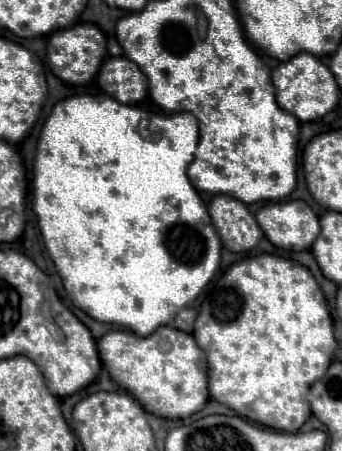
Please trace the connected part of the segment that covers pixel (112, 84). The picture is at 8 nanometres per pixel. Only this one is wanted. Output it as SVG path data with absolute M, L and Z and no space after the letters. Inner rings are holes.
M107 58L101 66L97 84L109 96L113 96L121 104L139 104L147 96L147 80L145 74L131 60Z

